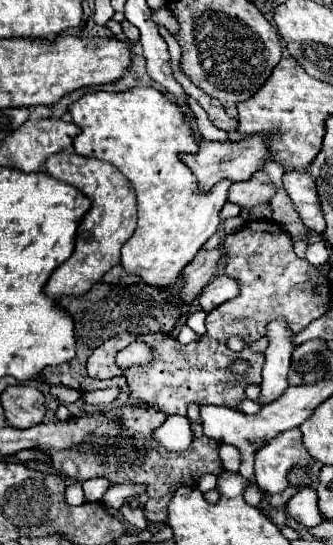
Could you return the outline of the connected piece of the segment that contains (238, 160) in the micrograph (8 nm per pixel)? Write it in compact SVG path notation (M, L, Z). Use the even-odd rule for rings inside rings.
M253 134L245 140L239 142L209 142L209 140L201 140L199 142L199 152L197 154L181 154L179 158L183 160L183 164L197 176L201 190L209 190L213 184L217 184L219 180L230 179L232 182L249 180L255 172L259 172L267 160L271 160L269 148L265 144L265 138L269 134Z

